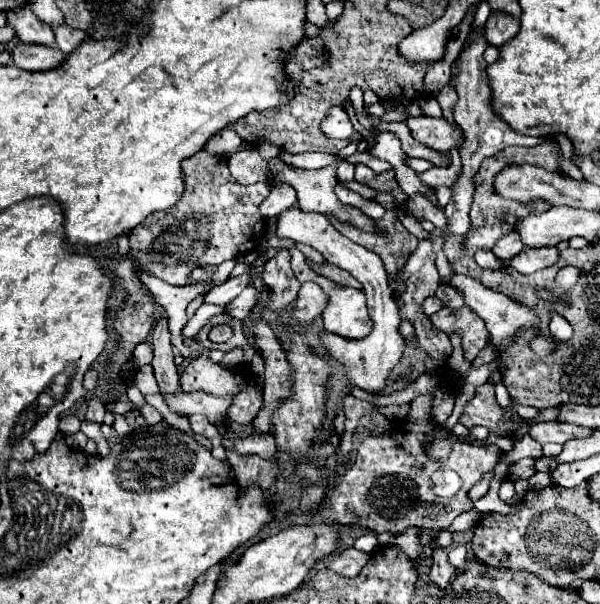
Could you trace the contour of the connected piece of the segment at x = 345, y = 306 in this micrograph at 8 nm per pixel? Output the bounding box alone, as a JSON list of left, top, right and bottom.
[317,277,371,339]

